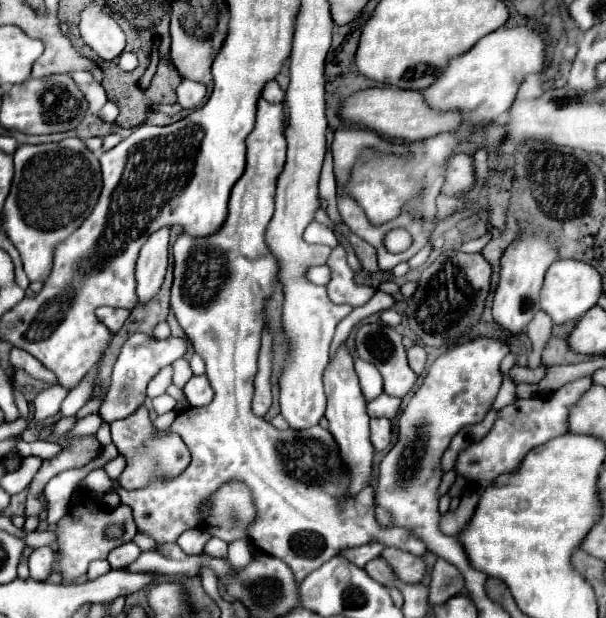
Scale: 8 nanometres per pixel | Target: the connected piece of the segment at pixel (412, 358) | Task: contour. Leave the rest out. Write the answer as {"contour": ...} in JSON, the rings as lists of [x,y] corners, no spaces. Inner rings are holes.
{"contour":[[[413,344],[411,348],[407,348],[407,360],[409,360],[409,366],[415,374],[421,374],[423,368],[425,368],[425,360],[427,360],[427,354],[423,350],[423,346],[419,344]]]}

